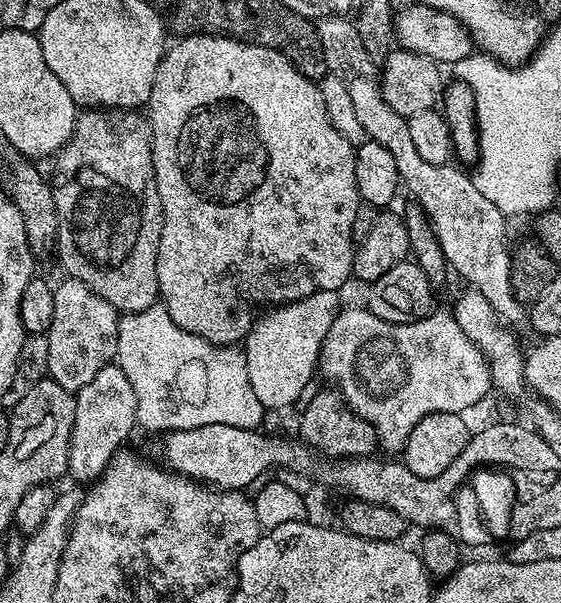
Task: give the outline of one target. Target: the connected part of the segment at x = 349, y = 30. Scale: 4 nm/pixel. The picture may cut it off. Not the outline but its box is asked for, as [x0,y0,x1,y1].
[316,22,528,325]

